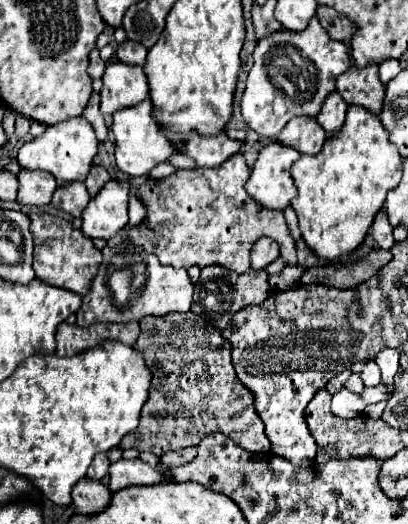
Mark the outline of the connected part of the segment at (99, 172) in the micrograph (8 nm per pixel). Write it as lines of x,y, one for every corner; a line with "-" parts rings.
94,166
92,168
92,172
88,174
88,178
86,178
86,188
88,188
88,192
90,192
90,198
94,198
100,190
102,190
102,186
106,184
110,180
110,174
106,172
106,168
102,168
102,166

